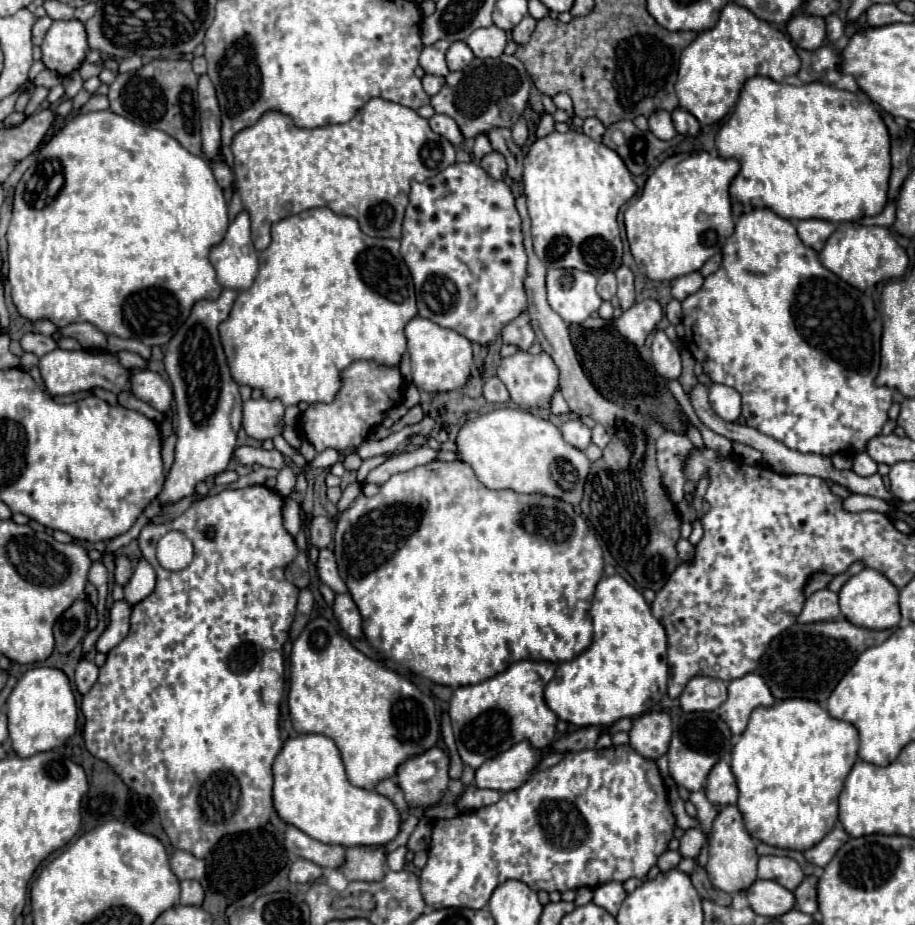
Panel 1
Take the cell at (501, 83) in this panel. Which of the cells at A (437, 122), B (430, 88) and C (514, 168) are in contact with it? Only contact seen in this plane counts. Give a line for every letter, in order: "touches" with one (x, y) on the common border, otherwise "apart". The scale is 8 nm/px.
A: touches (455, 123)
B: touches (441, 87)
C: touches (498, 127)

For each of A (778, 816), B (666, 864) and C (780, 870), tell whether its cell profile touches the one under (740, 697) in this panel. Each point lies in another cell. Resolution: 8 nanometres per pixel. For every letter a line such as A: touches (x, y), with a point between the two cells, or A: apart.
A: touches (752, 711)
B: apart
C: apart

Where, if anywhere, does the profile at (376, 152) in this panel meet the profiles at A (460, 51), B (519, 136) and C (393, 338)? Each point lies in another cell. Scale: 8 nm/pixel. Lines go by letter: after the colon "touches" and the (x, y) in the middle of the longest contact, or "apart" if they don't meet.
A: apart
B: apart
C: touches (335, 213)

